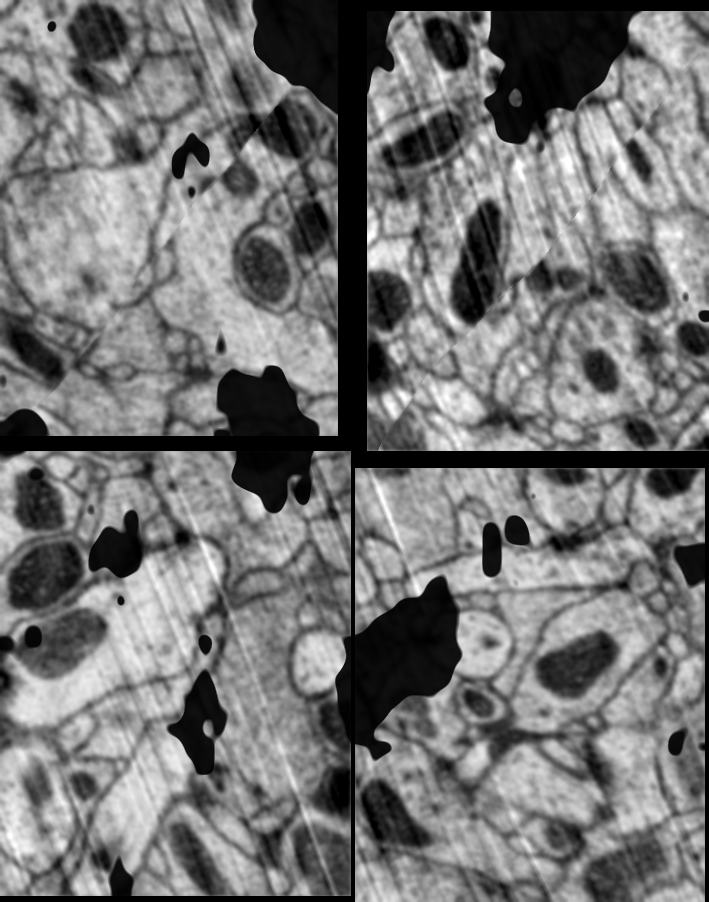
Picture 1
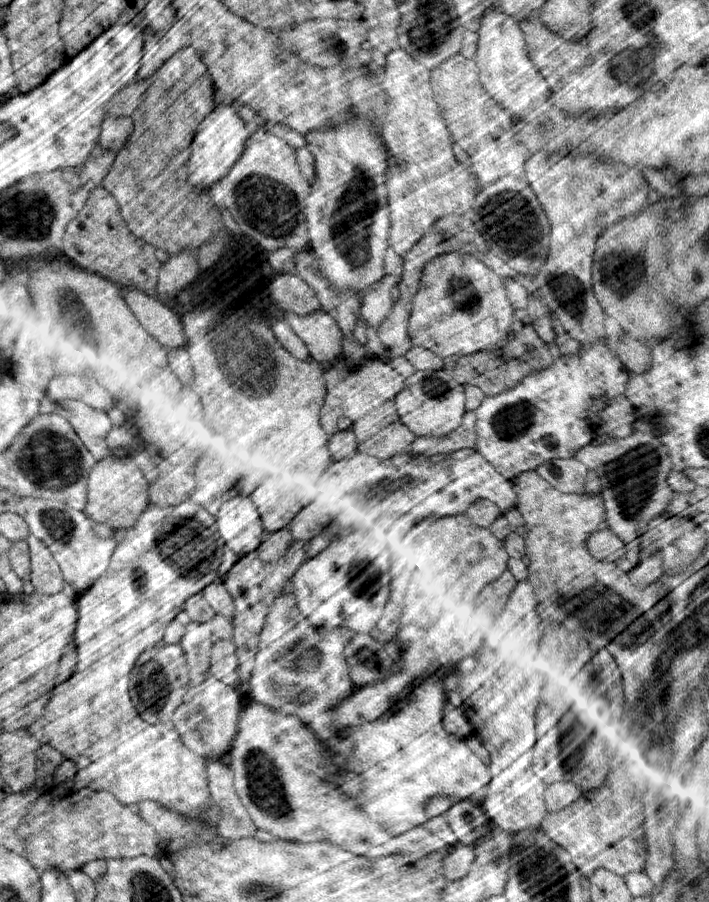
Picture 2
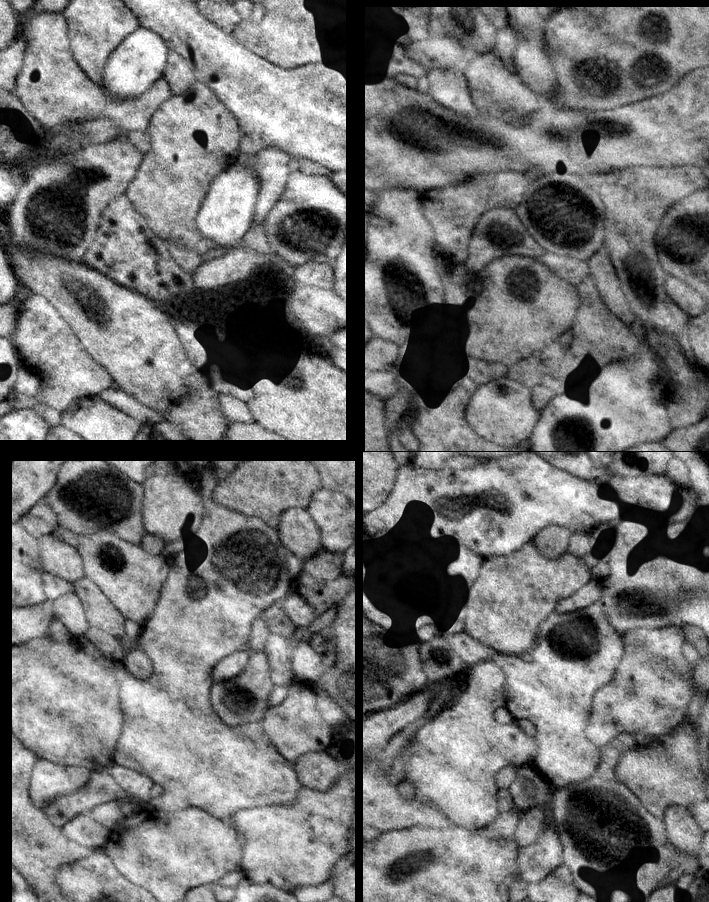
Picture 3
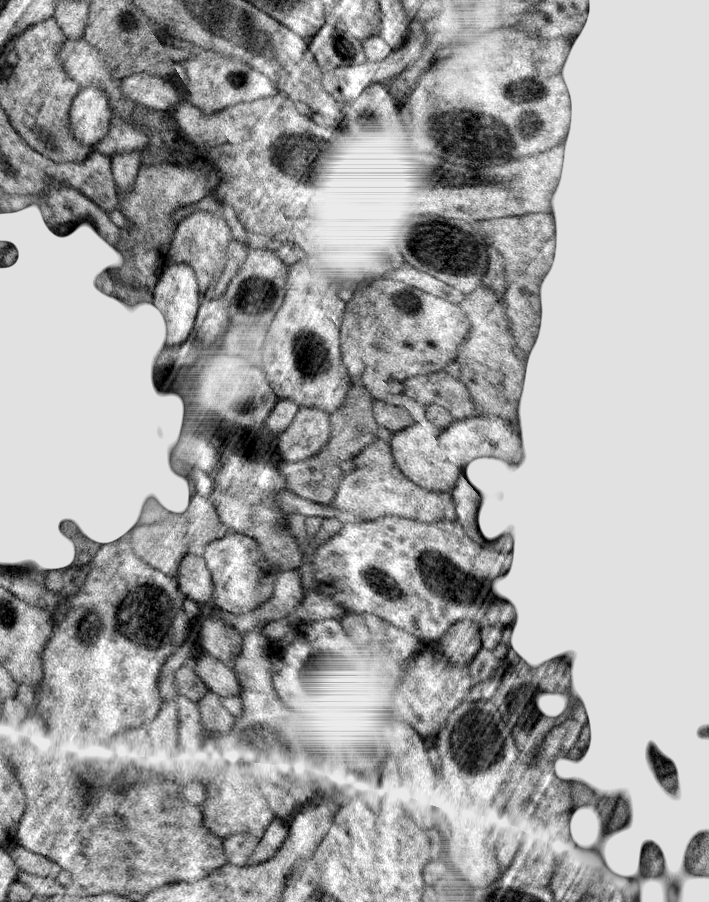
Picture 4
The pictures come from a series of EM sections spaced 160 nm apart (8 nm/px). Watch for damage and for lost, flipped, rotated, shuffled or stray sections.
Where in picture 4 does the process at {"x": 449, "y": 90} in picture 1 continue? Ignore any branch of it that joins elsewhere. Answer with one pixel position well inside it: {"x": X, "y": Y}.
{"x": 214, "y": 83}

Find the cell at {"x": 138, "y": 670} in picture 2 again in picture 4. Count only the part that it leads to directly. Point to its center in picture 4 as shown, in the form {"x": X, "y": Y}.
{"x": 164, "y": 728}

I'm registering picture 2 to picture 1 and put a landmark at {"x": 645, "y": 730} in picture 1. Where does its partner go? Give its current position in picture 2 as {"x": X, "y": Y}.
{"x": 520, "y": 675}

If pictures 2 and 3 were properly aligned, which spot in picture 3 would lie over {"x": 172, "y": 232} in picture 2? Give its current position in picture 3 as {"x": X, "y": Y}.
{"x": 203, "y": 253}

